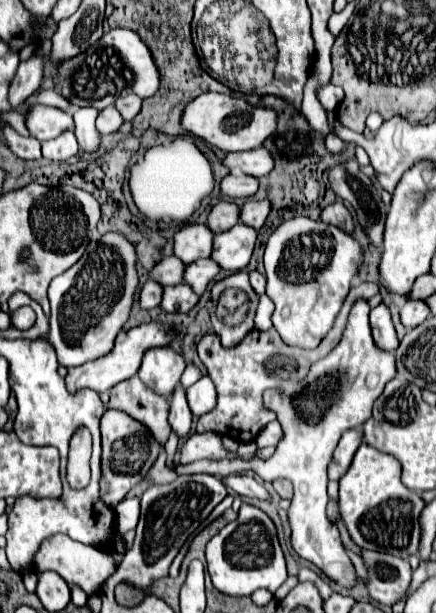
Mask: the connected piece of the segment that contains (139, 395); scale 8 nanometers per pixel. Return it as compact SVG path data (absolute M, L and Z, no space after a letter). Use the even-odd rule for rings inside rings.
M132 376L130 380L124 380L110 390L108 408L126 412L128 416L144 424L160 446L166 444L170 436L168 402L166 398L146 388L138 376Z

